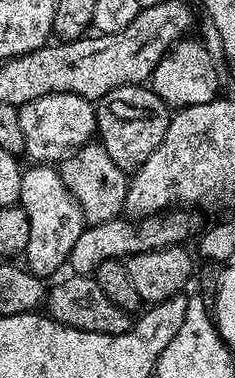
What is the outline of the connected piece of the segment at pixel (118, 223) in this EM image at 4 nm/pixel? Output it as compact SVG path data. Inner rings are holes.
M174 215L168 216L167 219L158 218L162 217L146 217L138 222L119 217L87 226L86 230L80 233L76 245L72 245L69 270L79 275L90 275L102 261L108 261L109 258L129 257L137 255L140 251L153 251L155 247L181 244L182 238L186 235L185 225ZM129 221L134 223L129 223Z

